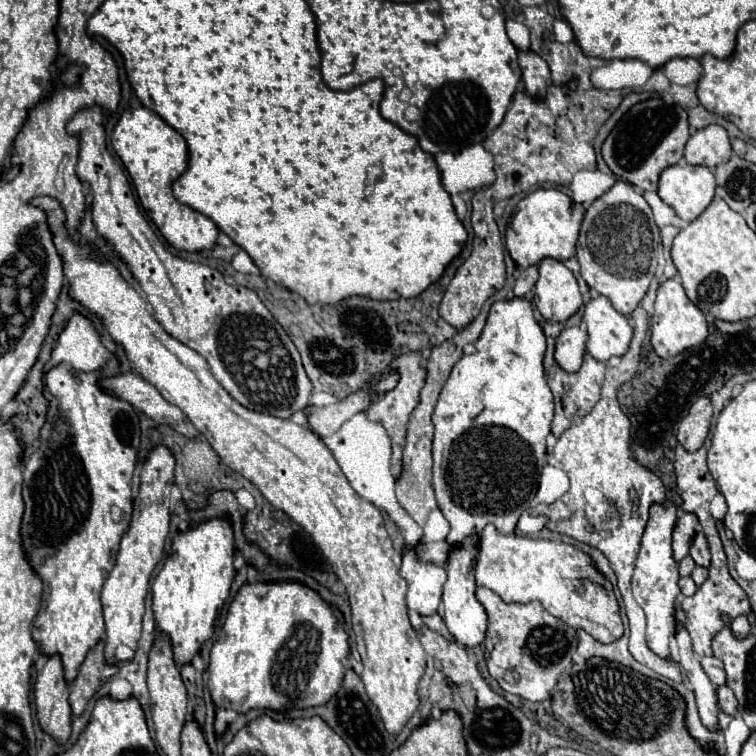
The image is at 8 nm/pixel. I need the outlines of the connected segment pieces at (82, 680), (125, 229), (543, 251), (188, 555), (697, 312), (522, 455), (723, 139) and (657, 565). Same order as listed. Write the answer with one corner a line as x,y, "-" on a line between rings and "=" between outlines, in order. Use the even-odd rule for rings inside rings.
98,642
86,656
86,660
80,666
78,678
68,686
70,696
70,708
74,716
80,716
86,710
86,704
96,694
96,690
114,674
118,672
118,666
110,666
104,660
104,642
=
90,106
76,112
66,124
66,130
80,142
76,174
90,186
96,232
104,236
126,262
164,330
202,354
214,378
244,408
276,418
290,418
294,412
304,410
310,402
312,382
284,328
274,320
254,290
228,284
224,276
210,266
178,258
156,238
148,220
138,210
120,164
106,148
102,108
=
554,188
534,190
532,194
524,196
518,202
516,214
506,230
506,248
516,266
524,270
532,264
538,264
546,256
556,258
560,262
572,258
576,254
576,242
584,212
586,210
580,204
576,204
570,196
=
208,520
192,528
190,532
178,534
172,542
170,556
164,568
158,572
152,584
152,610
156,630
170,636
174,648
174,662
178,666
190,664
194,654
200,652
202,644
212,638
218,612
222,610
230,584
234,578
234,534
226,520
=
670,278
664,284
660,284
654,304
654,314
650,318
650,330
652,330
652,346
660,358
670,358
686,348
698,346
708,336
708,322
702,314
702,310
686,296
682,282
678,278
=
526,298
498,300
490,306
490,314
480,338
474,342
476,352
462,356
452,368
438,404
432,414
434,422
434,490
438,508
450,522
448,542
454,544
450,558
446,562
448,580
444,584
444,622
454,636
466,648
476,648
482,644
488,620
482,604
476,600
476,580
472,576
472,564
476,560
476,532
486,524
494,524
500,534
510,534
522,514
526,500
534,498
538,492
540,470
546,464
546,436
550,434
550,422
554,416
554,398
544,376
544,352
546,338
542,326
534,320
532,302
=
706,126
698,130
694,136
690,136
686,144
684,158
688,164
698,164
706,168
714,168
716,164
722,164
732,154
730,138
722,126
=
654,502
650,506
650,518
646,524
646,530
642,534
642,546
638,552
636,560
636,570
632,576
632,594
634,600
642,606
646,614
646,644
648,648
660,656
660,658
670,658
670,638
676,634
680,626
680,614
678,614
678,596
680,596
680,586
678,586
678,562
672,556
672,532
674,524
678,520
678,506
668,504
668,502

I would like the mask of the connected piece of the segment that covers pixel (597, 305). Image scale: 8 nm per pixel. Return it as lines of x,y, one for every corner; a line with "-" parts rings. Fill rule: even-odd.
596,296
586,304
584,324
588,328
586,350
592,358
608,362
610,356
622,356
632,340
628,318
614,310
606,296

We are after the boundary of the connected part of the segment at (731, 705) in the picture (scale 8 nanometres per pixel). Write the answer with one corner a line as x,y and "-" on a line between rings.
720,686
716,692
718,692
718,704
720,704
720,710
726,712
726,714
730,714
730,716
736,716
738,704
736,704
734,692
732,692
728,686

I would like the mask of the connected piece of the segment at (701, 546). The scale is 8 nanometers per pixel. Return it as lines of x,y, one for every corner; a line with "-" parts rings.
698,530
694,542
692,542
692,548
690,548
690,556
694,558
694,562
702,568
708,568
710,566
710,550
708,550
708,542
706,542
706,536

